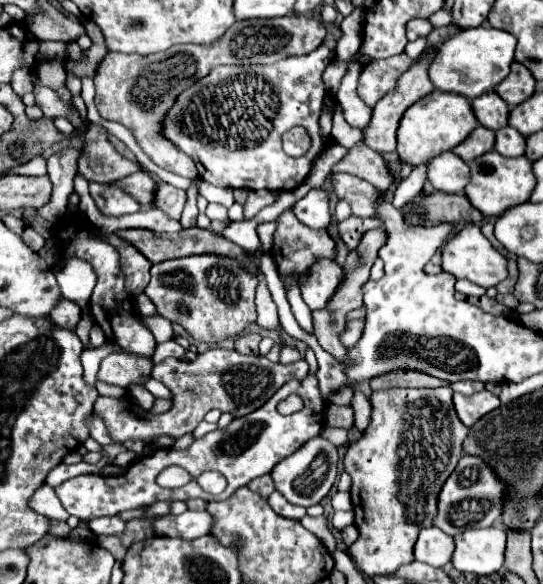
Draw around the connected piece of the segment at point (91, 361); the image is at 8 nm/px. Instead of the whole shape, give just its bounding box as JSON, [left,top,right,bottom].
[81,341,121,386]

